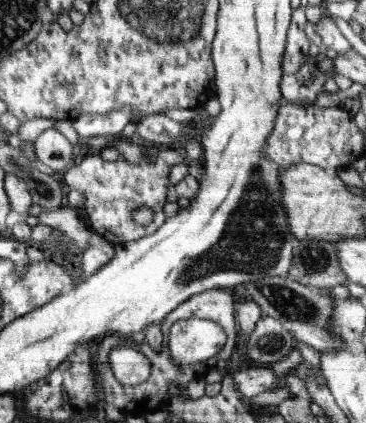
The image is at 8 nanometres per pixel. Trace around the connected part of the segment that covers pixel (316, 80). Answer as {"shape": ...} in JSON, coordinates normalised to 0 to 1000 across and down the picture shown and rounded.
{"shape":[[[839,149],[806,175],[768,180],[768,220],[776,239],[795,236],[847,248],[866,225],[883,215],[888,175],[877,173],[863,151]]]}

